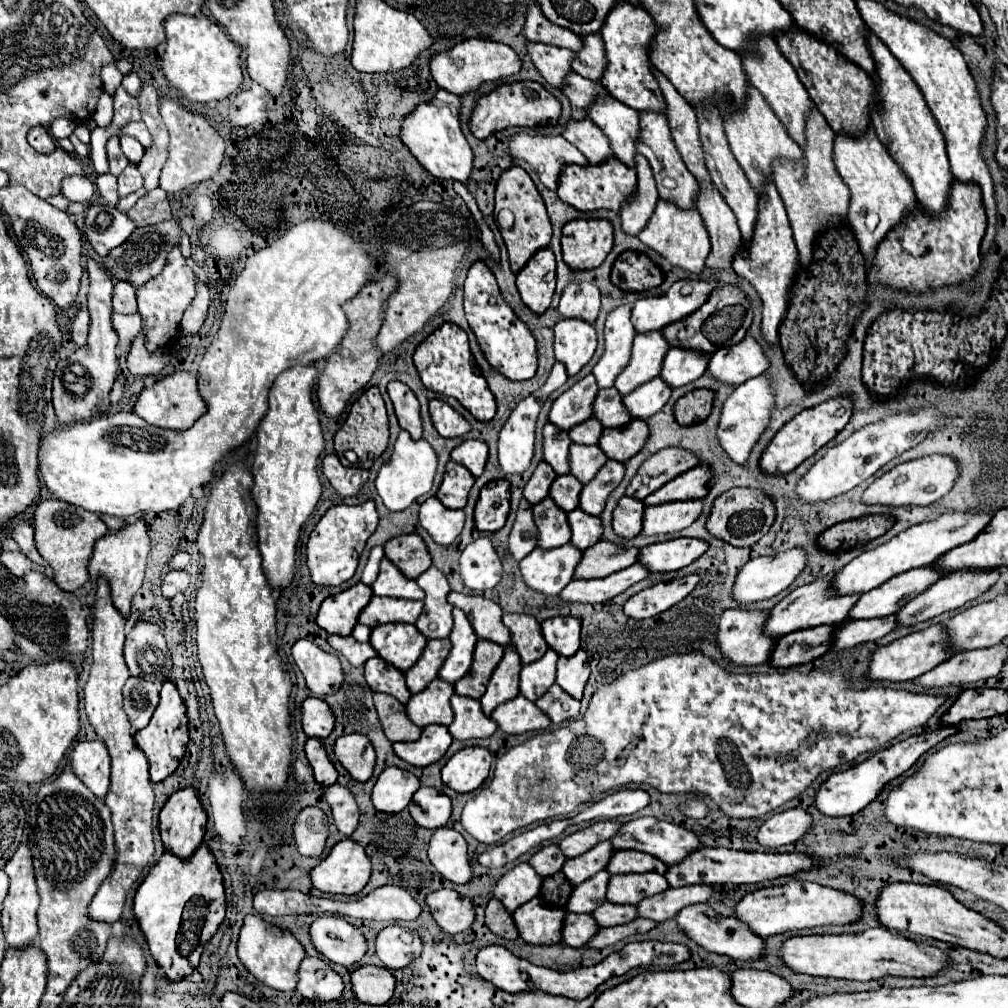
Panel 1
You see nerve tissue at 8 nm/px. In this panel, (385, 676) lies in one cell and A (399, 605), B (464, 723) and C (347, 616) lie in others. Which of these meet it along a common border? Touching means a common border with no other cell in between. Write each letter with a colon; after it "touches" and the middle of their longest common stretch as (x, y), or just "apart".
A: apart
B: apart
C: apart

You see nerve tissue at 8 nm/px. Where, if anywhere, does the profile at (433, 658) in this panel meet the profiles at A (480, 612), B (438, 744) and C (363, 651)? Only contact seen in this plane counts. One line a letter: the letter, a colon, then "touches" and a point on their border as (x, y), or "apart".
A: apart
B: apart
C: apart

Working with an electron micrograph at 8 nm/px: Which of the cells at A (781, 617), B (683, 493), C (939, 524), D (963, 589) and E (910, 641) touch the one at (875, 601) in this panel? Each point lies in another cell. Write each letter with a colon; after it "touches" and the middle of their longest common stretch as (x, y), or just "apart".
A: touches (851, 607)
B: apart
C: touches (895, 575)
D: touches (915, 595)
E: apart

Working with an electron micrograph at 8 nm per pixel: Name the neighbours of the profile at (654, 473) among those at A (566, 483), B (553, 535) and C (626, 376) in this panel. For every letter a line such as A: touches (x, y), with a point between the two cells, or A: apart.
A: apart
B: apart
C: apart

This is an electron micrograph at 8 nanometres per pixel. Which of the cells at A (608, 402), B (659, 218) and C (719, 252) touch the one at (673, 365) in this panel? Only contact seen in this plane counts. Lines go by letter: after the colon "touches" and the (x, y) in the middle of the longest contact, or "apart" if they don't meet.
A: apart
B: apart
C: apart

